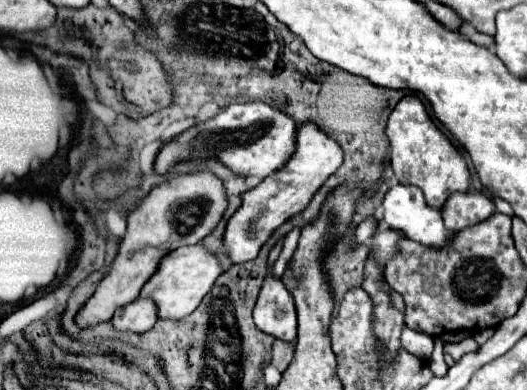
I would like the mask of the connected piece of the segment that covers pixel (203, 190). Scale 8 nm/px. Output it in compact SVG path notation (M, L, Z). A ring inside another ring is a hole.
M209 170L179 174L169 182L153 186L153 190L137 204L137 208L129 212L127 232L121 240L109 274L101 280L93 298L77 314L77 324L85 328L111 320L113 326L123 332L147 332L153 328L159 318L155 302L149 298L137 298L143 284L157 272L163 256L167 256L171 250L177 250L185 244L197 244L209 236L223 218L227 204L229 202L223 182Z

